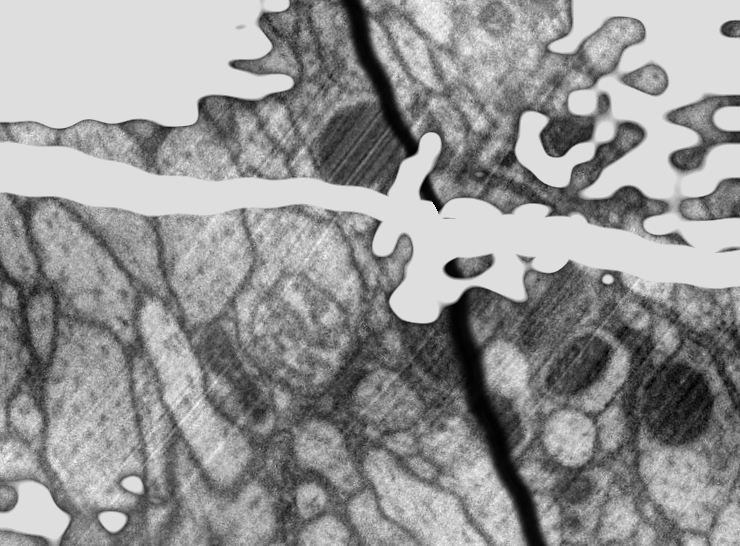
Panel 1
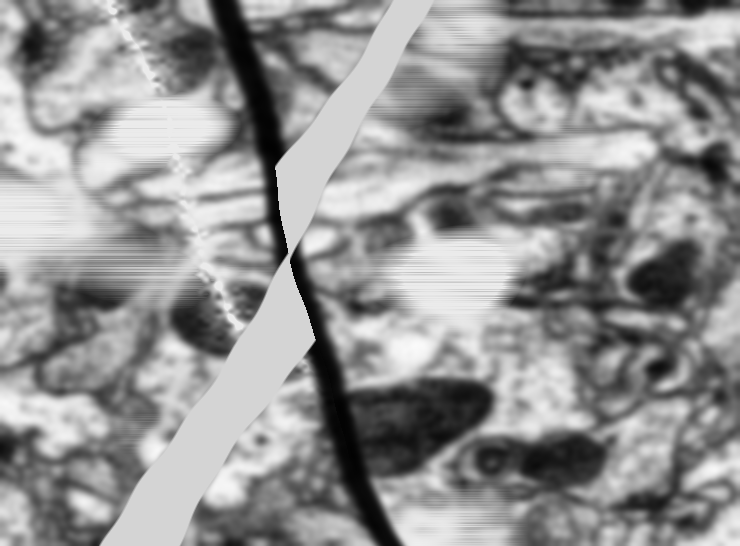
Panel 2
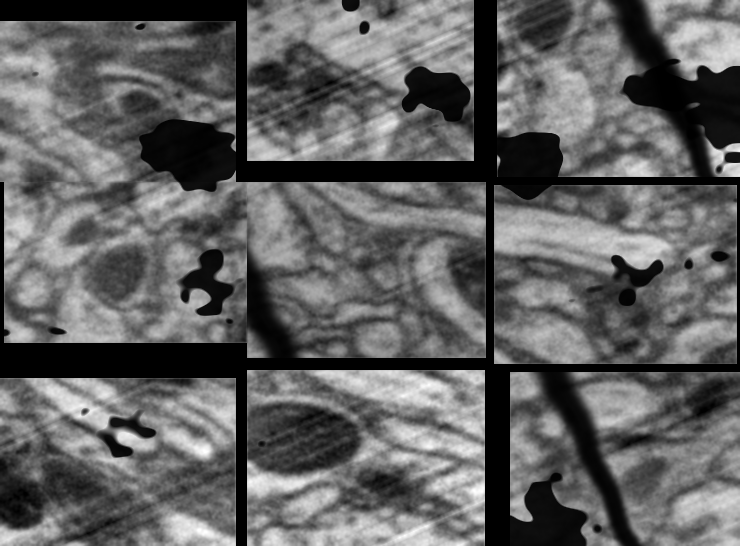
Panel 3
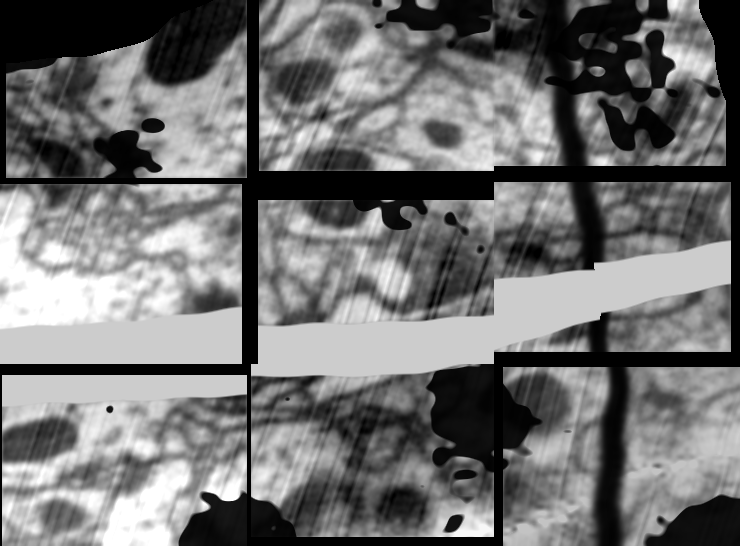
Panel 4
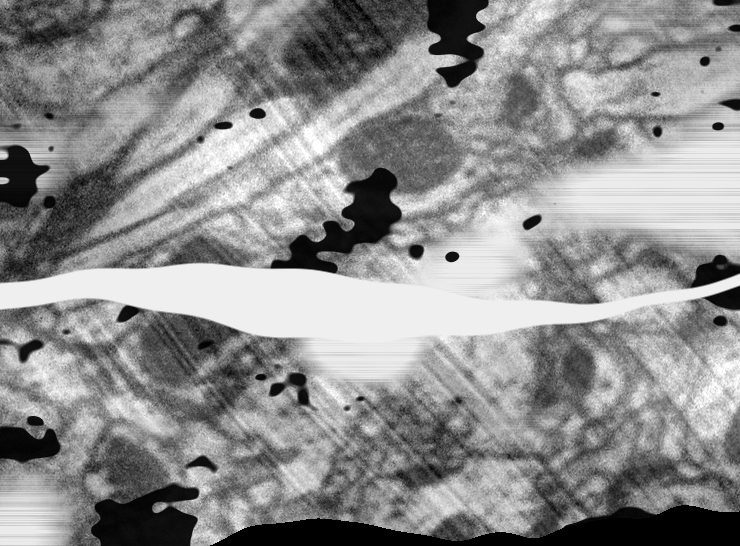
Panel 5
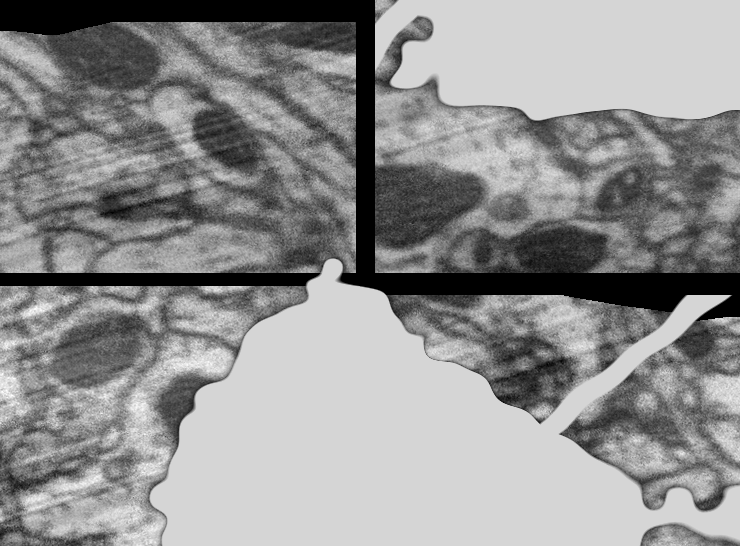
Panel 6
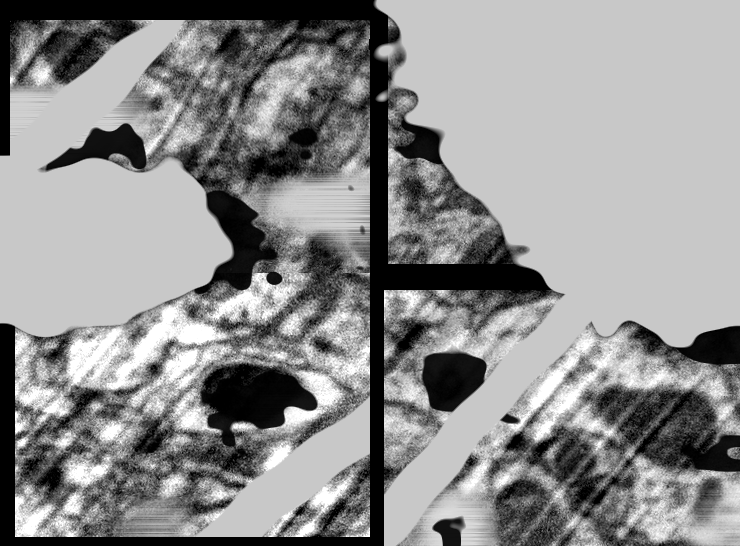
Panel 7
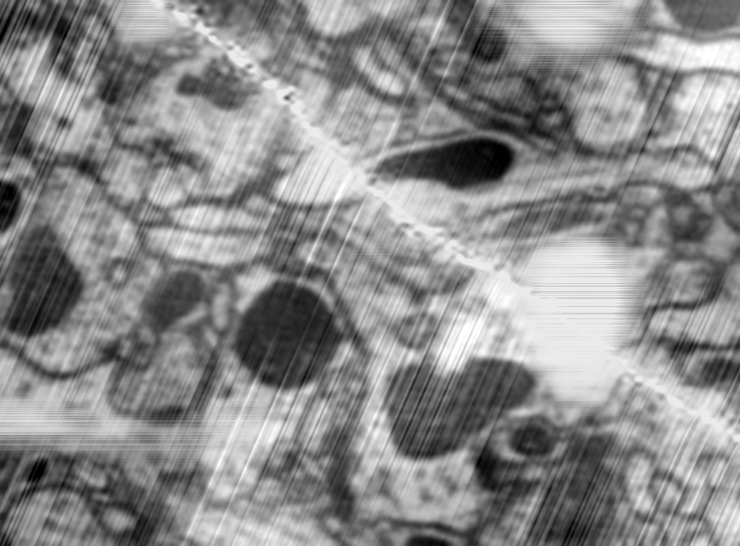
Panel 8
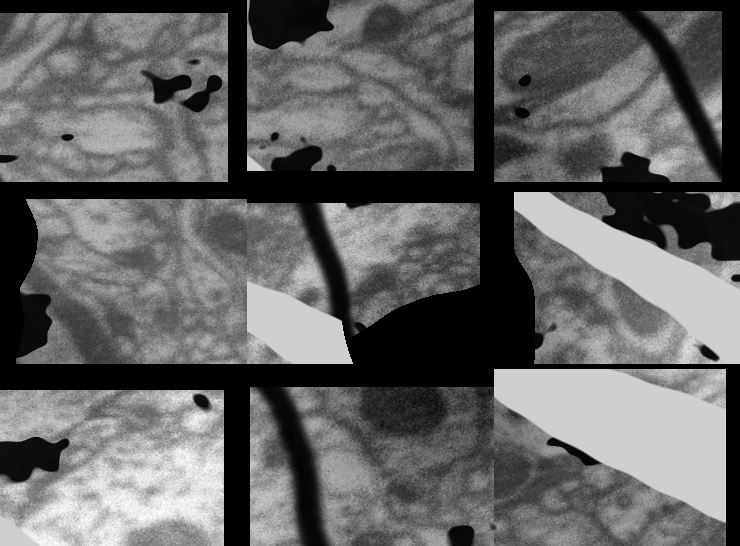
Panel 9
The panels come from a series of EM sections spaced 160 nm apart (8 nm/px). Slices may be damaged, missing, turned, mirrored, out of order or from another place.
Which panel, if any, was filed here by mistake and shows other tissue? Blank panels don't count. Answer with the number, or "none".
1

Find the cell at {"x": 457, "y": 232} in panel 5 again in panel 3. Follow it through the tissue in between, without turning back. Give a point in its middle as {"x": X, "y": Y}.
{"x": 739, "y": 1}

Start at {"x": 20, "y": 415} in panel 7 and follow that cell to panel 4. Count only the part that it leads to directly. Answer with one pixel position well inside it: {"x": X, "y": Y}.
{"x": 55, "y": 253}

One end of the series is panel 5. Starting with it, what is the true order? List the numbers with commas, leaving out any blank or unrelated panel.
5, 3, 9, 6, 2, 8, 7, 4

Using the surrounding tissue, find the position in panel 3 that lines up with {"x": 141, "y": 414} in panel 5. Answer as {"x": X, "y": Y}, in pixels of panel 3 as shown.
{"x": 112, "y": 217}

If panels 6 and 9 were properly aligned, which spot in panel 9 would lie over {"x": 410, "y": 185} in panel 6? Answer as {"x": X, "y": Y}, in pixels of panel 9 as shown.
{"x": 168, "y": 530}

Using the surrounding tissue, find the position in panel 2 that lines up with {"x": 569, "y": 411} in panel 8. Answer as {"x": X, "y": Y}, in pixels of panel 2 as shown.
{"x": 537, "y": 422}

